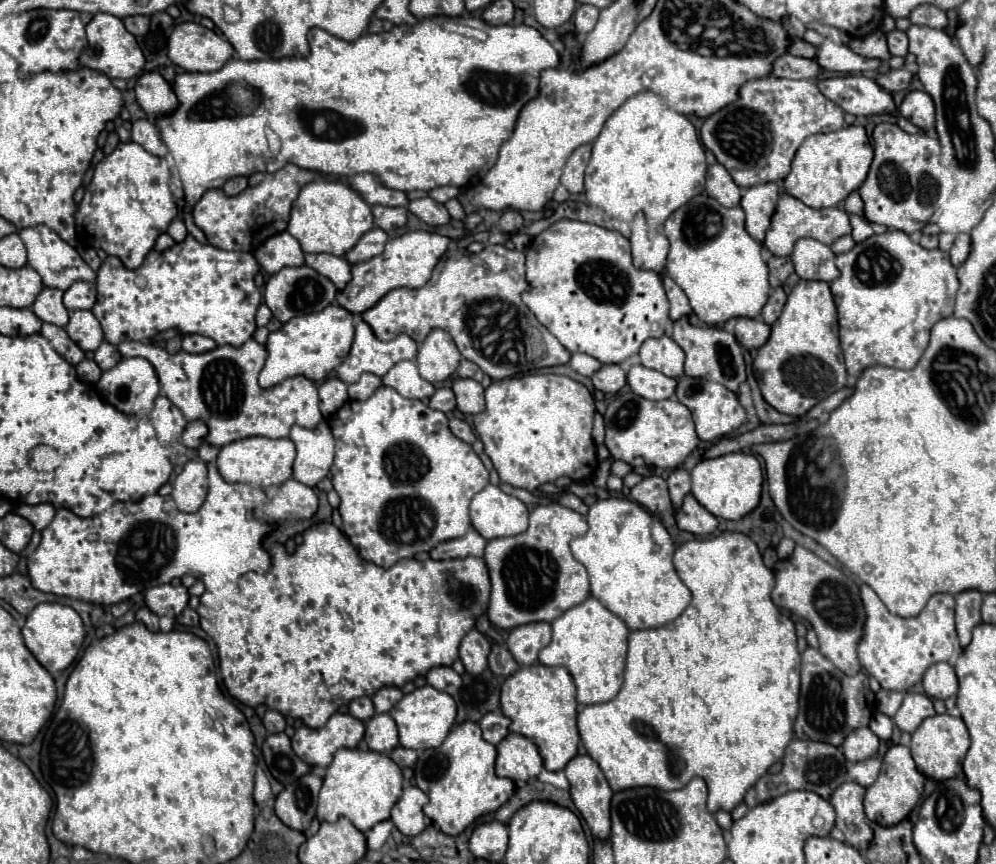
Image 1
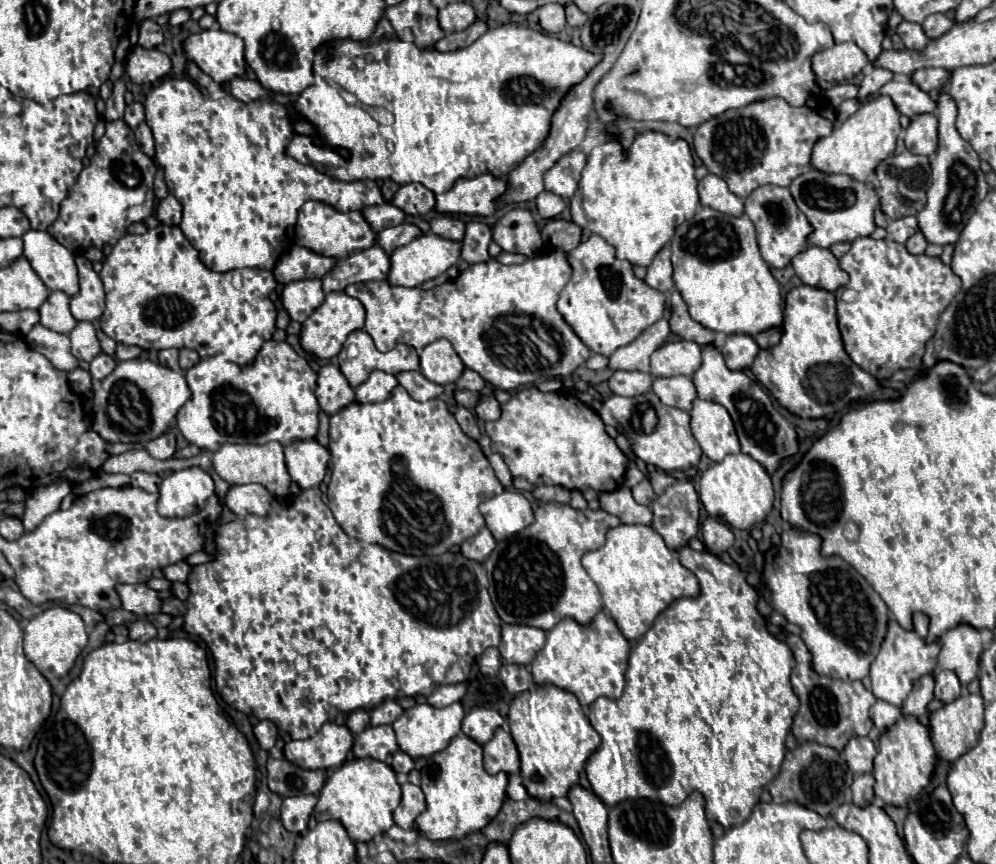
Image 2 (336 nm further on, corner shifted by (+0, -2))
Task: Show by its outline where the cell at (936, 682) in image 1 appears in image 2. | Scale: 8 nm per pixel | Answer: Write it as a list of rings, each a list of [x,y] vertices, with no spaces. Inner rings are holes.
[[[938,668],[934,672],[934,680],[936,680],[936,688],[934,688],[934,696],[938,700],[942,700],[944,704],[954,702],[962,696],[962,684],[958,682],[958,676],[950,670],[942,670]]]

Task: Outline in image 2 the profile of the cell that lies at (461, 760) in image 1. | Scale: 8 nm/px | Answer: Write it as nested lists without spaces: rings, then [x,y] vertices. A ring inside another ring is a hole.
[[[458,734],[452,742],[428,758],[420,770],[426,810],[416,818],[416,826],[430,840],[460,840],[464,834],[482,830],[502,808],[506,800],[508,776],[504,772],[490,776],[482,766],[482,746],[466,734]]]

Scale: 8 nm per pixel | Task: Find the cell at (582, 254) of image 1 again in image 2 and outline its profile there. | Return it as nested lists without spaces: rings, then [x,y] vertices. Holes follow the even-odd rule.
[[[592,234],[574,250],[566,252],[572,266],[572,280],[562,290],[556,308],[576,336],[596,354],[610,356],[616,348],[630,344],[648,326],[658,322],[666,310],[666,296],[638,280],[628,260],[618,260],[616,250]]]

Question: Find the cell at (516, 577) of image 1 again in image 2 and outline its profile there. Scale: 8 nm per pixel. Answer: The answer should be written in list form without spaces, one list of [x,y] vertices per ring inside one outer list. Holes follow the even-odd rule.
[[[558,502],[538,504],[534,518],[534,524],[516,536],[498,542],[484,562],[490,580],[488,592],[500,620],[542,630],[550,630],[562,618],[590,624],[590,620],[602,610],[602,598],[598,586],[582,568],[580,558],[584,552],[600,548],[606,540],[606,530],[618,526],[620,520],[602,508],[576,510],[570,504]]]

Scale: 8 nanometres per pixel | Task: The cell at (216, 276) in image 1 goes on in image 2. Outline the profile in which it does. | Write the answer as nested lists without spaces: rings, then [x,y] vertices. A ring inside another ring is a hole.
[[[160,224],[146,234],[126,234],[106,256],[100,270],[106,290],[106,310],[100,316],[100,328],[112,340],[140,346],[144,350],[192,348],[200,358],[224,354],[230,362],[250,364],[258,348],[272,338],[276,308],[270,292],[276,288],[274,274],[262,268],[242,268],[229,272],[210,270],[198,250],[186,240],[180,226]]]

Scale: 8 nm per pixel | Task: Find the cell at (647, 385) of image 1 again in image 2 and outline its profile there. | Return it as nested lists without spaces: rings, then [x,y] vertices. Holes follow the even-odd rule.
[[[670,376],[670,378],[654,378],[652,392],[666,406],[676,406],[680,410],[690,410],[692,400],[696,398],[696,388],[688,376]]]

